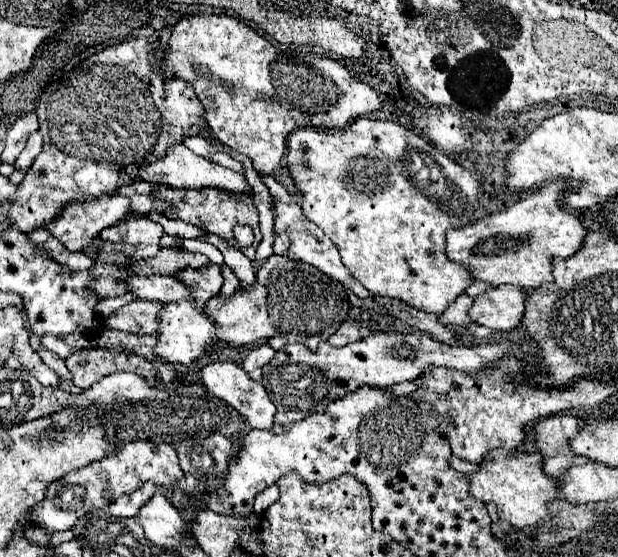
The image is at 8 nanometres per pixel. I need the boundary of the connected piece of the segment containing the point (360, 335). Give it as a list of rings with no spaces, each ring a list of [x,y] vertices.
[[[345,320],[339,330],[327,340],[329,344],[335,344],[335,346],[347,346],[351,342],[357,342],[357,340],[363,340],[371,334],[371,330],[363,324],[359,324],[357,320]]]

